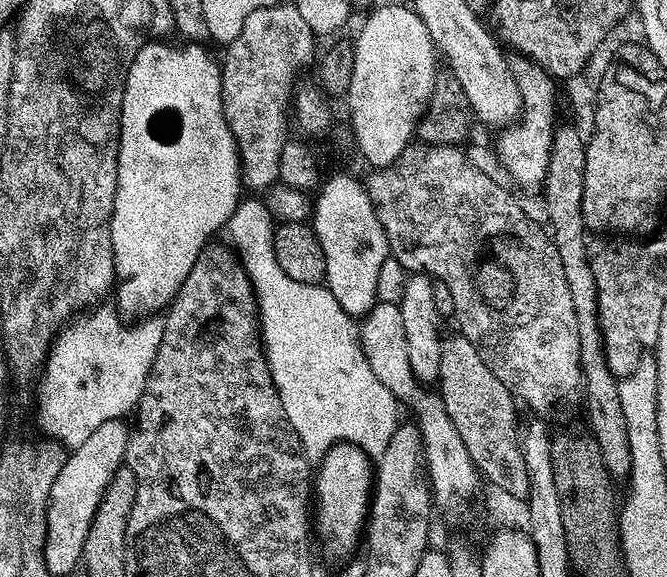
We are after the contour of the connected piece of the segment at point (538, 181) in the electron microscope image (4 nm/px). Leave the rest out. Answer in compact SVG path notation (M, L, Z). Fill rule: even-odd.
M524 58L520 65L515 65L514 75L518 90L522 115L515 122L509 123L494 141L494 149L498 161L505 170L505 175L524 188L539 189L548 173L550 150L552 149L552 133L557 127L556 120L556 87L557 81L546 72Z

